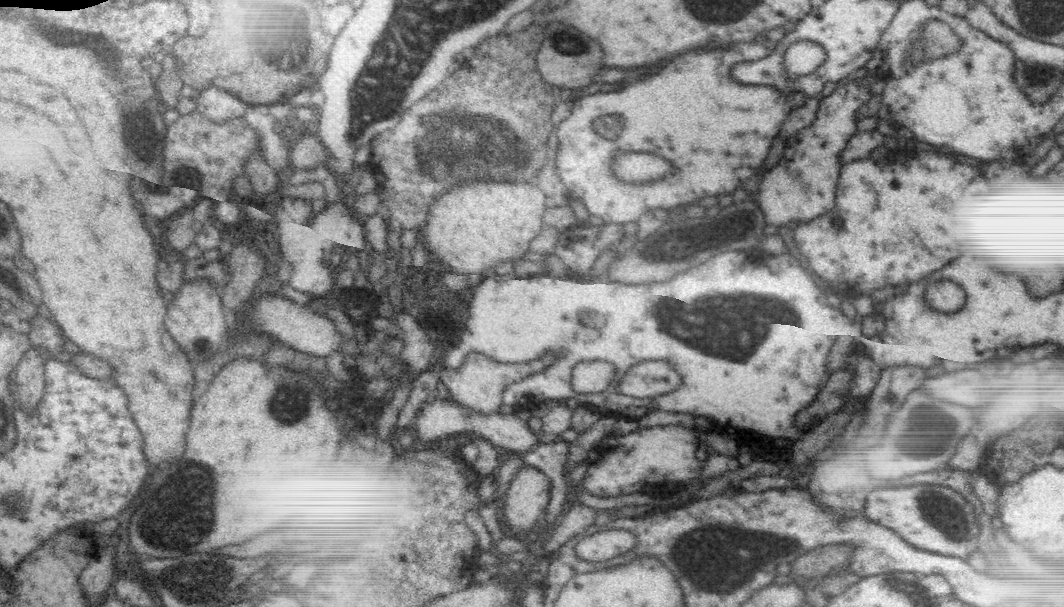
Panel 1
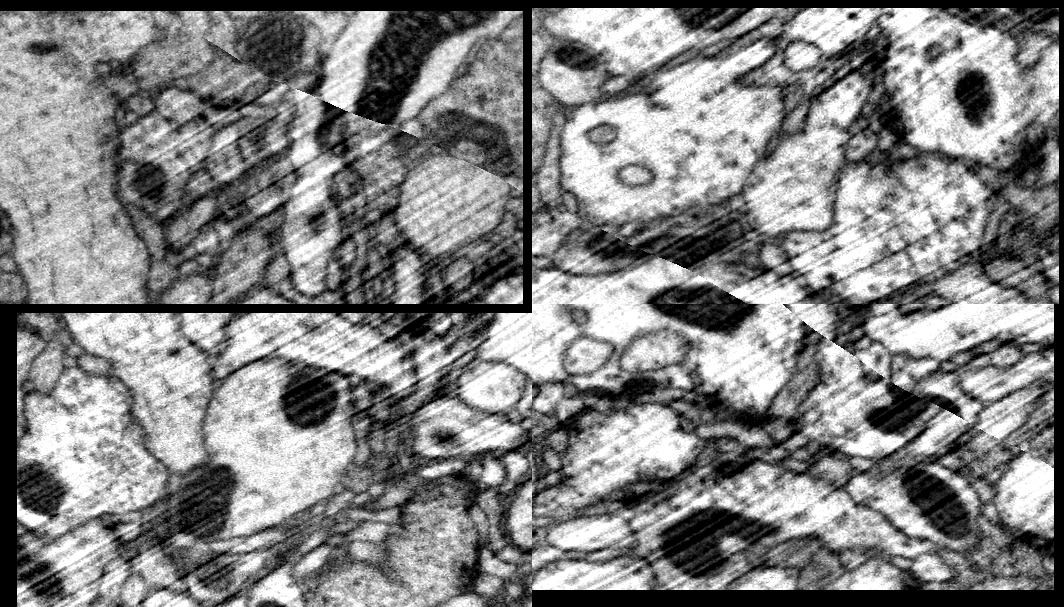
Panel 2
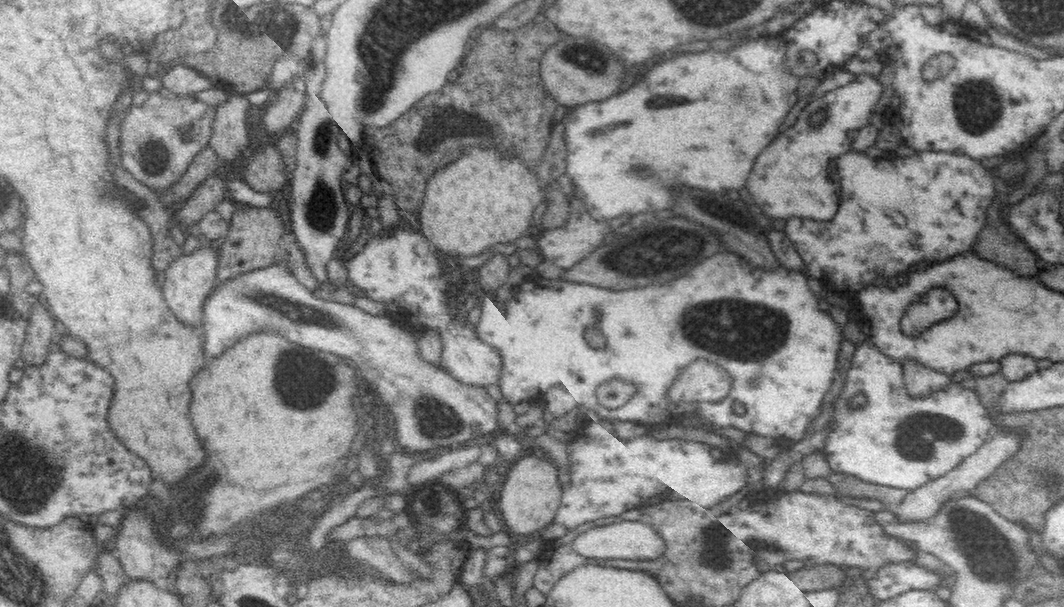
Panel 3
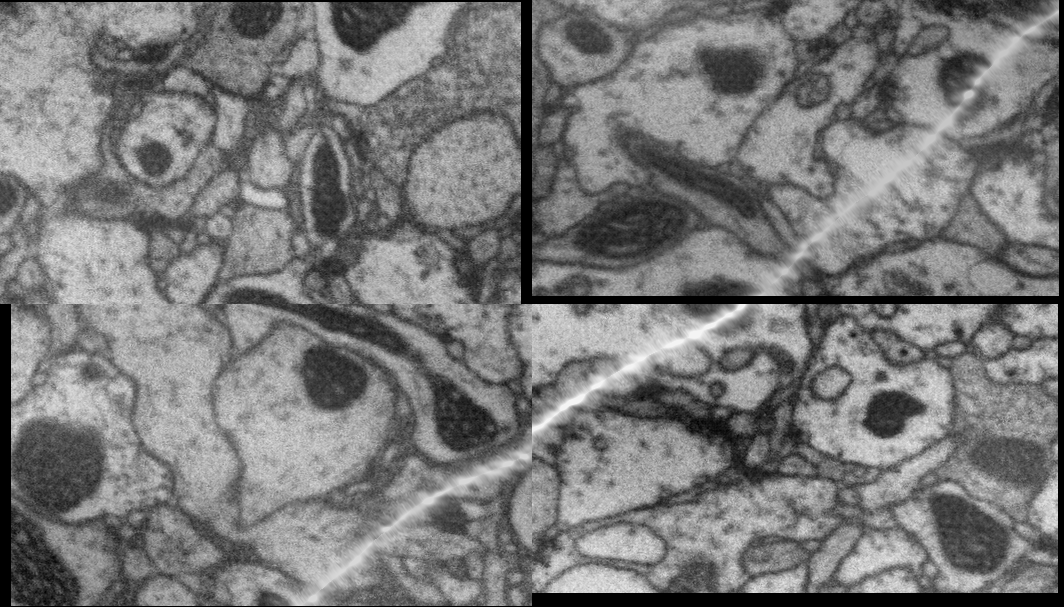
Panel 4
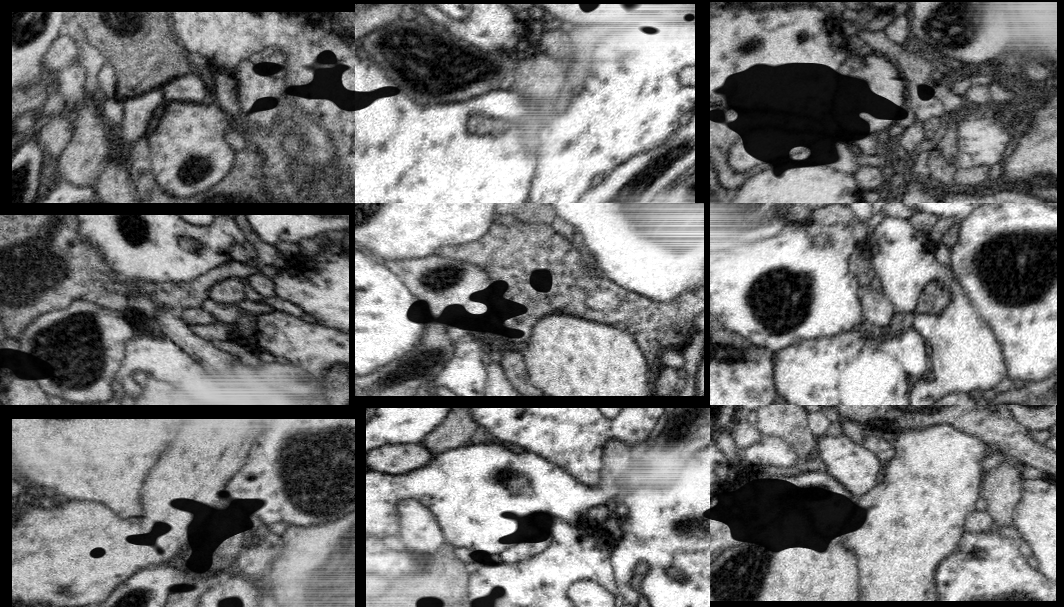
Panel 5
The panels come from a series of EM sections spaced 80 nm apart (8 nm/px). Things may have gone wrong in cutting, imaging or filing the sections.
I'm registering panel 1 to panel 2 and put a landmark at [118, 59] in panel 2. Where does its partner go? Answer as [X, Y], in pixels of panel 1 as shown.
[158, 53]

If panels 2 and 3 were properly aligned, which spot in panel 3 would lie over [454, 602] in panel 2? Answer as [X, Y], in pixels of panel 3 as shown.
[454, 591]

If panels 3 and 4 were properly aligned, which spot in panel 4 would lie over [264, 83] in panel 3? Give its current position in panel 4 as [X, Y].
[269, 90]

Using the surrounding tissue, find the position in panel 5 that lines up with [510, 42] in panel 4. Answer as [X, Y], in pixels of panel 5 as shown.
[523, 268]

